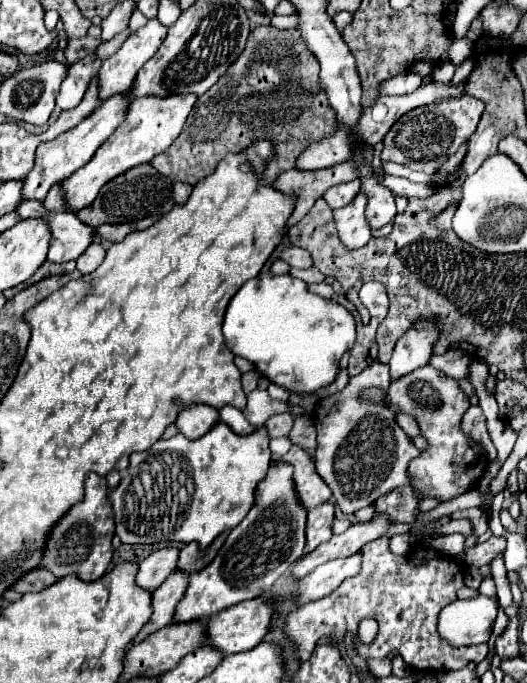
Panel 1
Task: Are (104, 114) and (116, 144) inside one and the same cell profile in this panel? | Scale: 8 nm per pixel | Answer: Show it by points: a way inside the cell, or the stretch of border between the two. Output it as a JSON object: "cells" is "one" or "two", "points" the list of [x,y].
{"cells":"two","points":[[61,183],[90,162],[98,148],[106,142],[114,133],[114,130],[123,122],[123,119],[126,117],[127,104]]}

